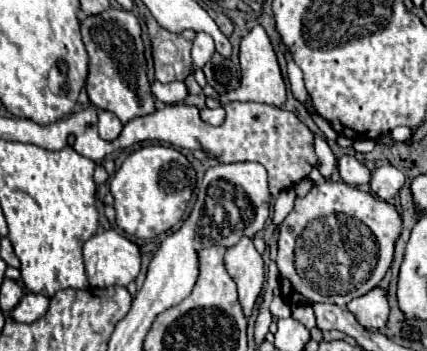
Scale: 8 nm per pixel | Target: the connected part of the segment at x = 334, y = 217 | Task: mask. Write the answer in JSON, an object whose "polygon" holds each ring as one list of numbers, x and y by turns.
{"polygon":[[325,181,313,185,313,189,305,197,295,199,293,211,281,223,279,241,277,241,279,243,277,267,281,273,283,299,291,305,335,303,343,307,355,297,369,293,379,285,379,281,385,277,387,269,391,267,395,241,399,239,401,229,403,229,403,219,397,213,395,205,375,197,373,193,365,193,343,181,339,183]]}

